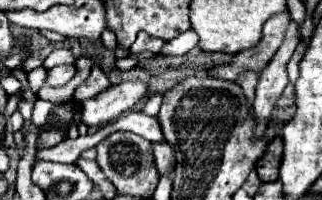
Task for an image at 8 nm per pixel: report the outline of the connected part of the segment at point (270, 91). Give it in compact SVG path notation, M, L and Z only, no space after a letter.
M289 17L289 25L287 25L287 31L285 31L285 41L281 43L281 47L277 49L277 53L273 55L271 63L261 73L261 79L257 83L257 91L255 91L257 95L255 95L253 111L255 111L255 117L257 117L259 133L263 133L267 129L267 121L271 119L271 109L273 109L275 101L281 97L285 85L289 83L287 63L289 63L293 51L297 49L297 45L299 45L299 27Z

